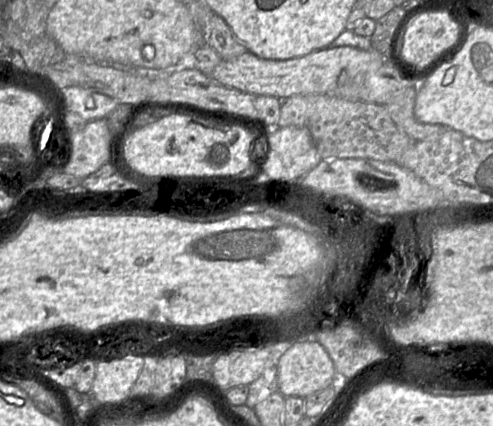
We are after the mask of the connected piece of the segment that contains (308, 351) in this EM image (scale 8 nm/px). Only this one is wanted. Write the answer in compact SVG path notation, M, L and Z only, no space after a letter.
M317 341L295 342L279 359L278 391L286 397L306 398L337 384L337 372L327 351Z

